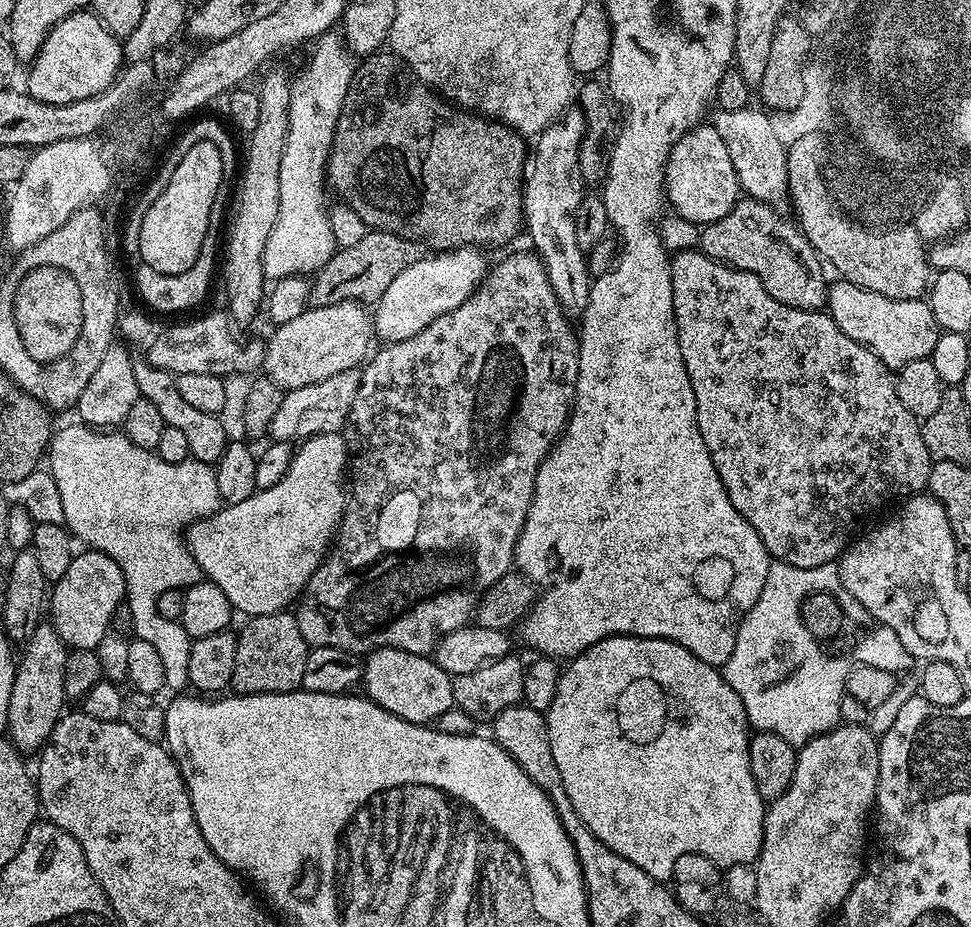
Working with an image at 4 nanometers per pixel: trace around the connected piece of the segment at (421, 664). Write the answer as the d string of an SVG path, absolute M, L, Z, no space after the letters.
M375 648L367 653L362 664L362 688L367 699L411 724L431 725L454 708L452 676L428 654L419 656L397 648Z

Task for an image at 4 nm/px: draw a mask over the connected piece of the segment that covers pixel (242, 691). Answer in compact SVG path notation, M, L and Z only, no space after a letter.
M285 610L251 617L247 623L236 637L238 655L234 658L231 691L242 696L297 691L310 646L302 638L302 630L298 630L295 615Z

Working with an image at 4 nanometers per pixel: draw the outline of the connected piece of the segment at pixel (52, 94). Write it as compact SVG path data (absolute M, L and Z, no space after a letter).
M81 10L62 18L42 42L28 72L28 95L47 104L78 102L102 94L115 82L125 63L121 41L91 11Z

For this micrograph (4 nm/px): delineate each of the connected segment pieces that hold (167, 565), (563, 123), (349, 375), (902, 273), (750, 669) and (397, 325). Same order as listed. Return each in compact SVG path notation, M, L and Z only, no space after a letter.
M75 422L76 424L68 424L65 428L57 427L52 434L52 441L48 443L46 453L46 468L51 472L54 482L58 484L58 491L62 496L62 507L65 511L64 524L68 532L71 533L77 541L80 540L89 549L97 552L105 552L107 556L114 562L118 562L118 566L124 575L124 591L126 593L126 612L132 615L132 628L135 638L144 642L150 642L154 646L155 652L162 658L163 673L165 674L164 687L172 694L180 694L189 687L188 682L188 663L190 662L190 650L192 649L193 639L184 635L184 628L180 623L174 620L167 620L158 614L156 607L158 606L158 598L162 594L166 594L166 590L186 589L192 584L196 584L202 578L202 573L198 562L190 554L186 543L186 530L195 520L201 520L207 516L212 516L218 509L222 507L222 501L218 494L218 478L216 477L216 469L211 464L202 462L201 460L193 460L191 458L182 462L162 462L162 458L156 455L155 451L143 448L142 446L134 446L134 442L130 442L130 438L125 436L120 430L97 430L83 422Z
M569 107L559 120L535 137L534 155L527 165L523 186L526 236L528 232L531 247L546 266L546 274L560 305L572 318L583 317L594 279L588 272L585 249L578 246L574 231L574 214L586 194L586 181L579 170L579 146L584 132L582 112L579 107Z
M351 368L342 370L342 374L333 374L323 382L314 382L314 386L287 389L282 398L282 406L278 406L278 411L274 413L274 422L268 427L271 439L276 442L293 442L292 440L299 441L301 438L316 436L320 432L340 432L347 425L348 415L354 406L354 394L358 394L360 374L360 368Z
M804 140L787 149L788 155L788 193L796 207L798 227L810 246L829 269L837 273L839 279L849 280L862 290L882 294L886 298L899 300L919 300L930 287L930 265L926 244L916 244L912 232L888 232L888 236L876 237L850 224L844 216L826 205L819 197L814 157L811 146Z
M763 603L755 604L742 618L734 654L722 665L722 671L742 698L755 731L778 734L778 738L802 746L841 723L840 707L850 668L843 659L825 652L798 614L787 616L775 606L764 607Z
M476 246L454 248L450 252L425 255L406 266L406 270L386 286L386 294L374 305L375 335L379 339L381 336L384 344L402 342L414 338L418 330L426 330L434 318L462 306L490 271L490 260L480 252L483 251Z

